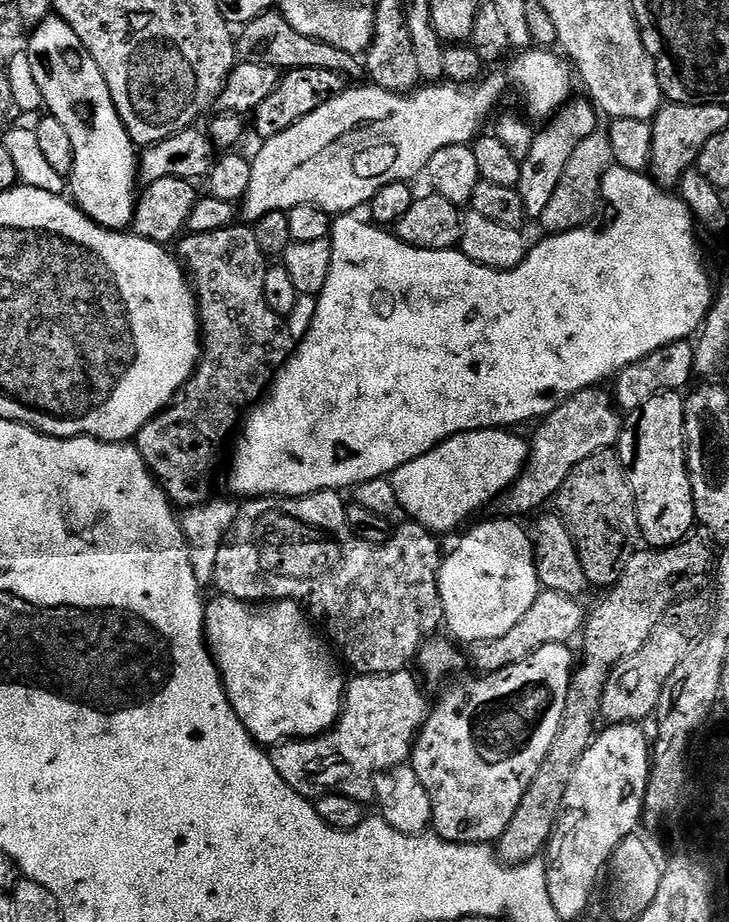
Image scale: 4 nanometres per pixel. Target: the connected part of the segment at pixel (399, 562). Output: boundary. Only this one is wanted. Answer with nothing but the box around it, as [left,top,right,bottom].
[212,490,444,676]

